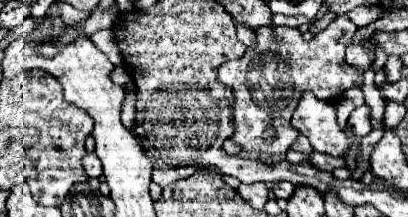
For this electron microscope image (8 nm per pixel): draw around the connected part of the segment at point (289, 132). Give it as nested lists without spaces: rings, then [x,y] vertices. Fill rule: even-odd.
[[[338,16],[328,24],[322,32],[318,32],[310,42],[306,42],[296,28],[288,26],[272,26],[268,30],[256,30],[256,44],[244,52],[240,60],[224,62],[218,70],[218,82],[232,88],[234,92],[234,134],[230,136],[244,152],[266,152],[266,154],[286,154],[290,146],[296,142],[300,132],[292,128],[290,118],[292,110],[296,110],[296,102],[300,102],[304,92],[312,92],[316,98],[334,104],[346,90],[364,84],[364,72],[346,64],[346,48],[352,44],[358,26],[348,20],[348,16]]]

